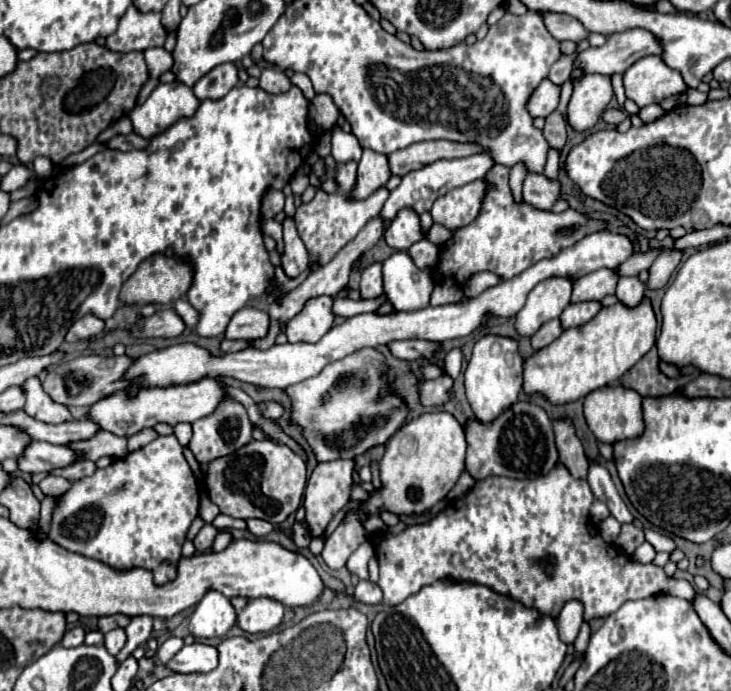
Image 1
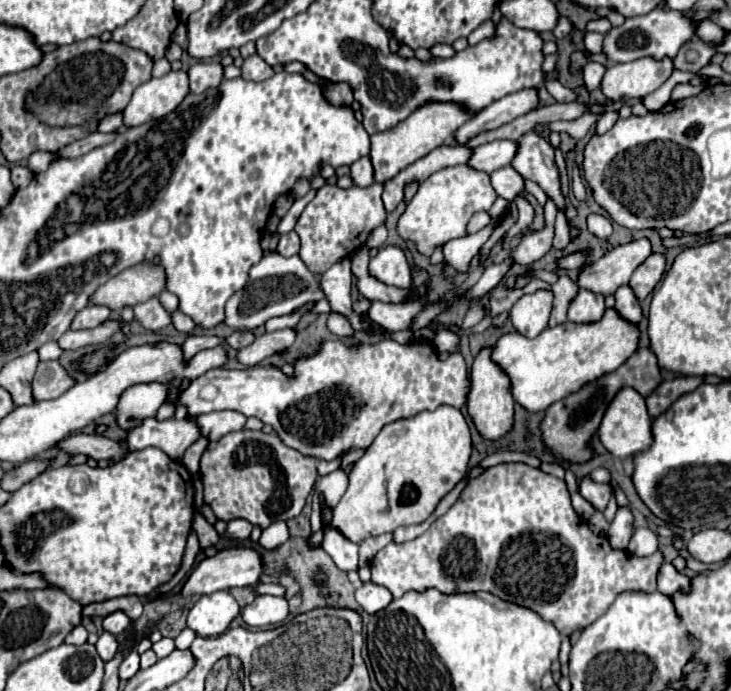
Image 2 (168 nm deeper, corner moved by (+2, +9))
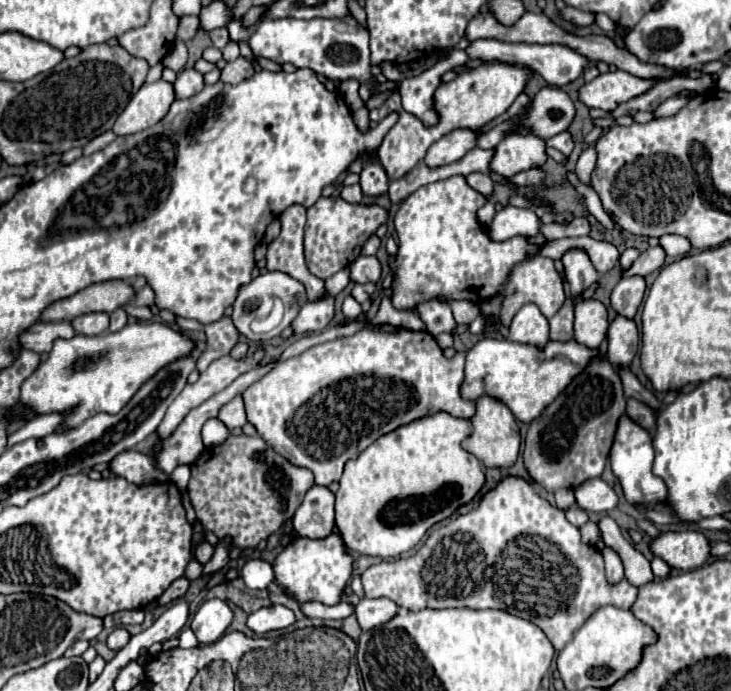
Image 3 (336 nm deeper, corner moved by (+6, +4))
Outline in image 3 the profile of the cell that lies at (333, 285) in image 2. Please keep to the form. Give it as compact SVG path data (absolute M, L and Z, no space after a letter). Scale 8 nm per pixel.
M291 205L281 215L281 233L267 247L267 269L289 273L293 279L305 285L309 299L319 299L325 293L325 282L313 277L307 271L303 257L303 227L305 227L305 207Z

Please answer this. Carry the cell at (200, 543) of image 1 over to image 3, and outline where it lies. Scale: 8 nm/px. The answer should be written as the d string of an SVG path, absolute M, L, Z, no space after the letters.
M199 543L197 547L195 547L195 559L201 563L201 565L205 565L209 559L211 559L211 555L213 555L213 545L211 543Z

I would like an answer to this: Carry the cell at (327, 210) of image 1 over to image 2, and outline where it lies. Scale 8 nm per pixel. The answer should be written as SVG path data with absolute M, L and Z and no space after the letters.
M325 184L317 190L315 198L305 206L301 212L295 232L301 238L301 250L299 258L307 264L307 268L313 274L323 274L327 268L331 268L341 258L347 258L353 250L361 248L369 236L369 232L377 226L381 226L387 218L381 202L383 184L371 184L371 186L351 186L347 190L339 186Z

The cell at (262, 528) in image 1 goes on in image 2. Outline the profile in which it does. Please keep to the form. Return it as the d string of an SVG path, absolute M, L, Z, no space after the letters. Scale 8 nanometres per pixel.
M231 520L227 524L227 536L237 538L237 540L245 540L251 536L253 524L249 524L249 520Z

